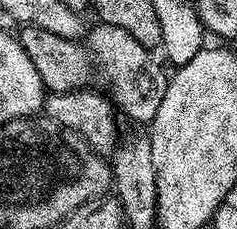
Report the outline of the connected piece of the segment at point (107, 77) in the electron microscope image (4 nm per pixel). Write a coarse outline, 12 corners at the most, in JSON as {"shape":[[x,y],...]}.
{"shape":[[23,25],[16,37],[50,94],[99,74],[113,105],[148,124],[168,74],[124,28],[84,41]]}

